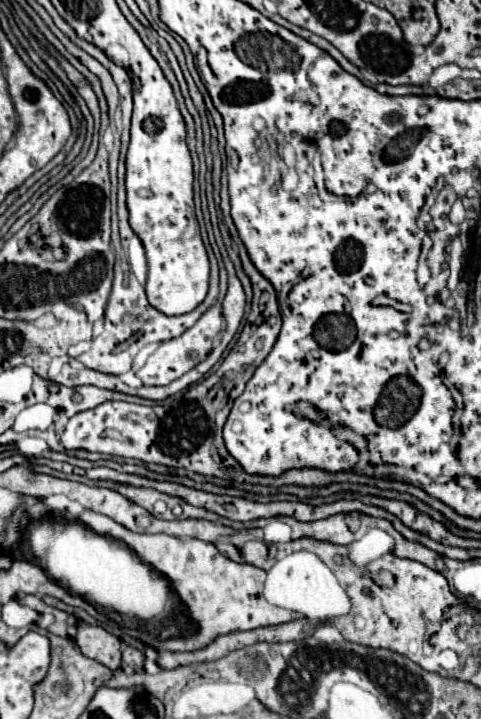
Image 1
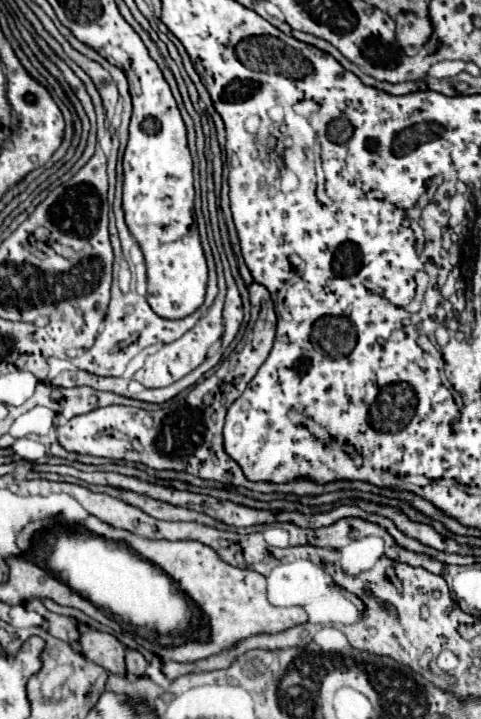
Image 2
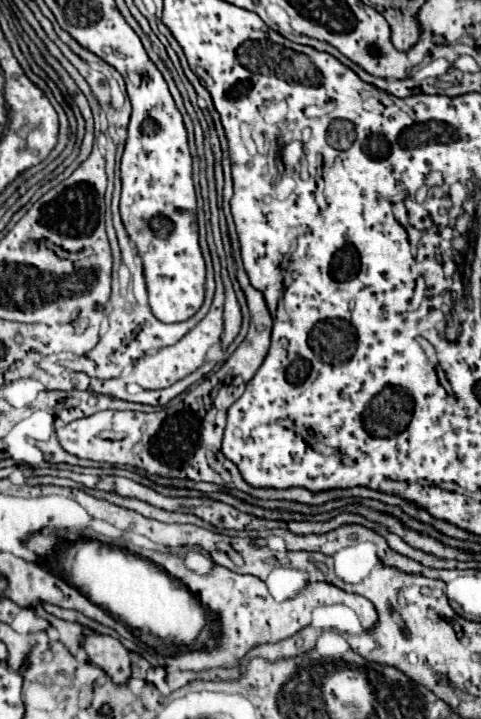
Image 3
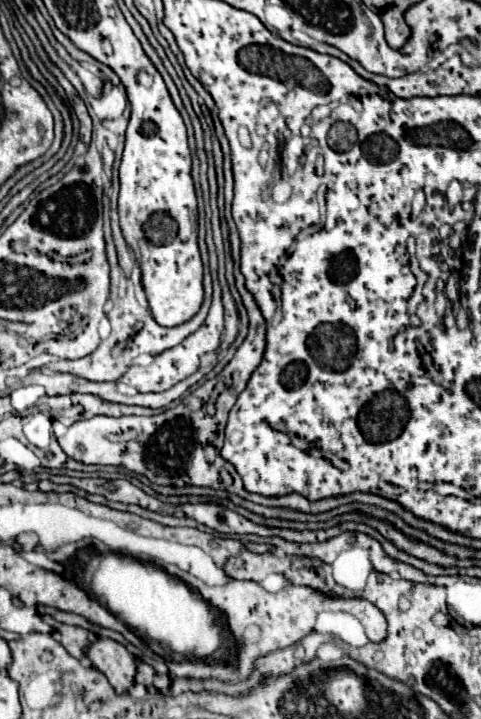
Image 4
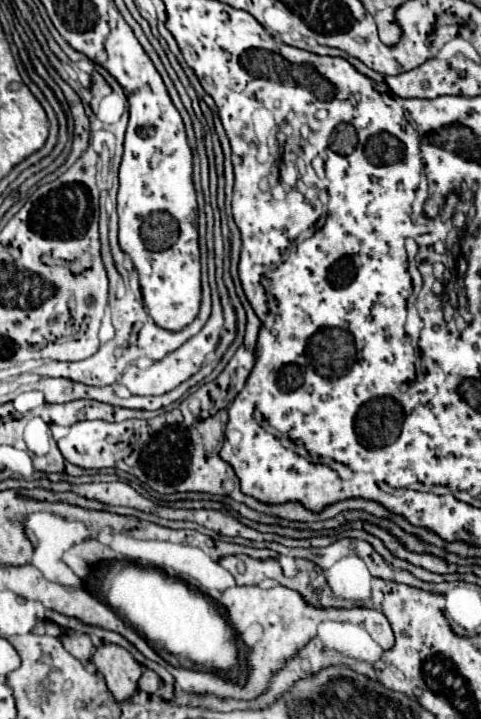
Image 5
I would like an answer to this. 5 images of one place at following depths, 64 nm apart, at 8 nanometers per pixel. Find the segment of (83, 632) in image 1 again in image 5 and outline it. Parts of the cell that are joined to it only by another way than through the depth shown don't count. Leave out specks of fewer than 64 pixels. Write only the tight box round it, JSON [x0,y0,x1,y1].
[92,642,142,702]

